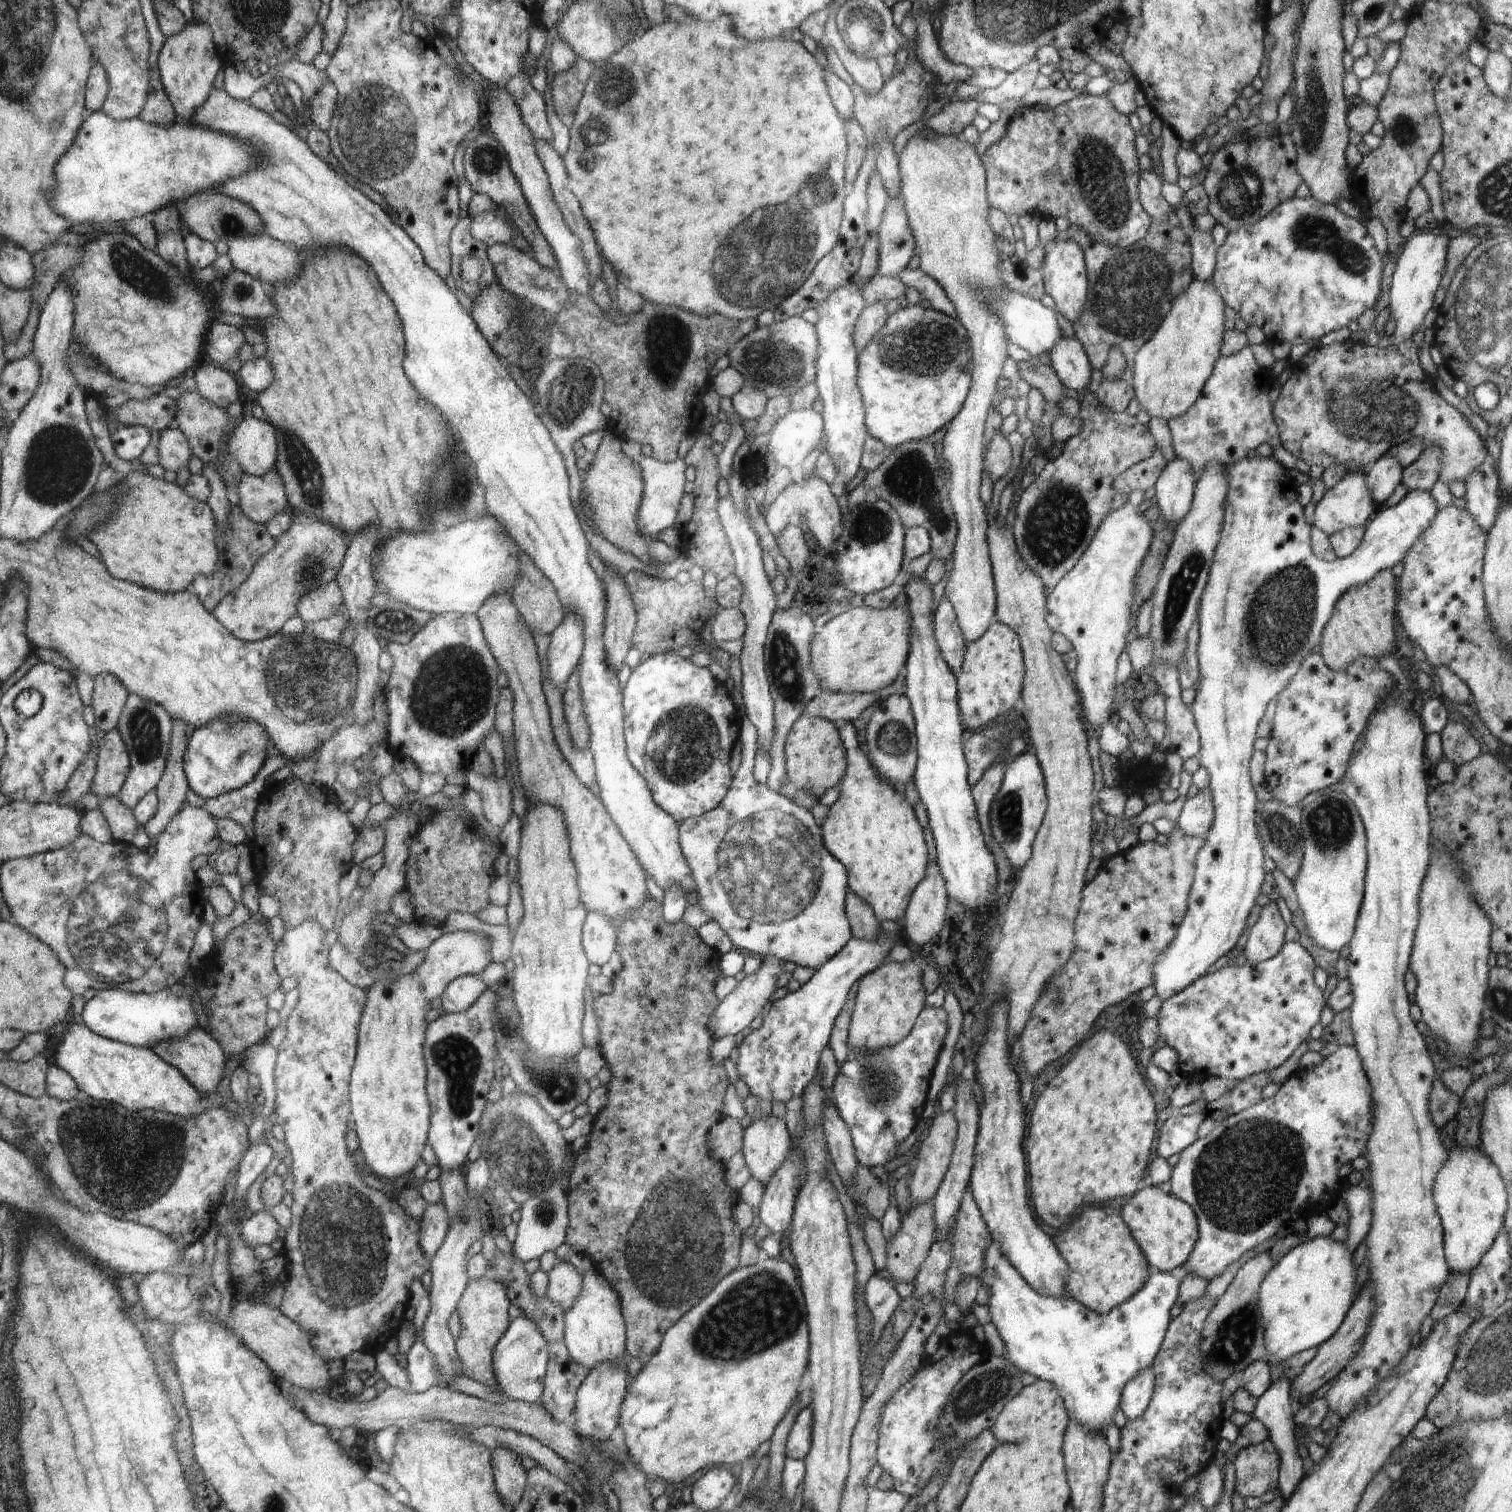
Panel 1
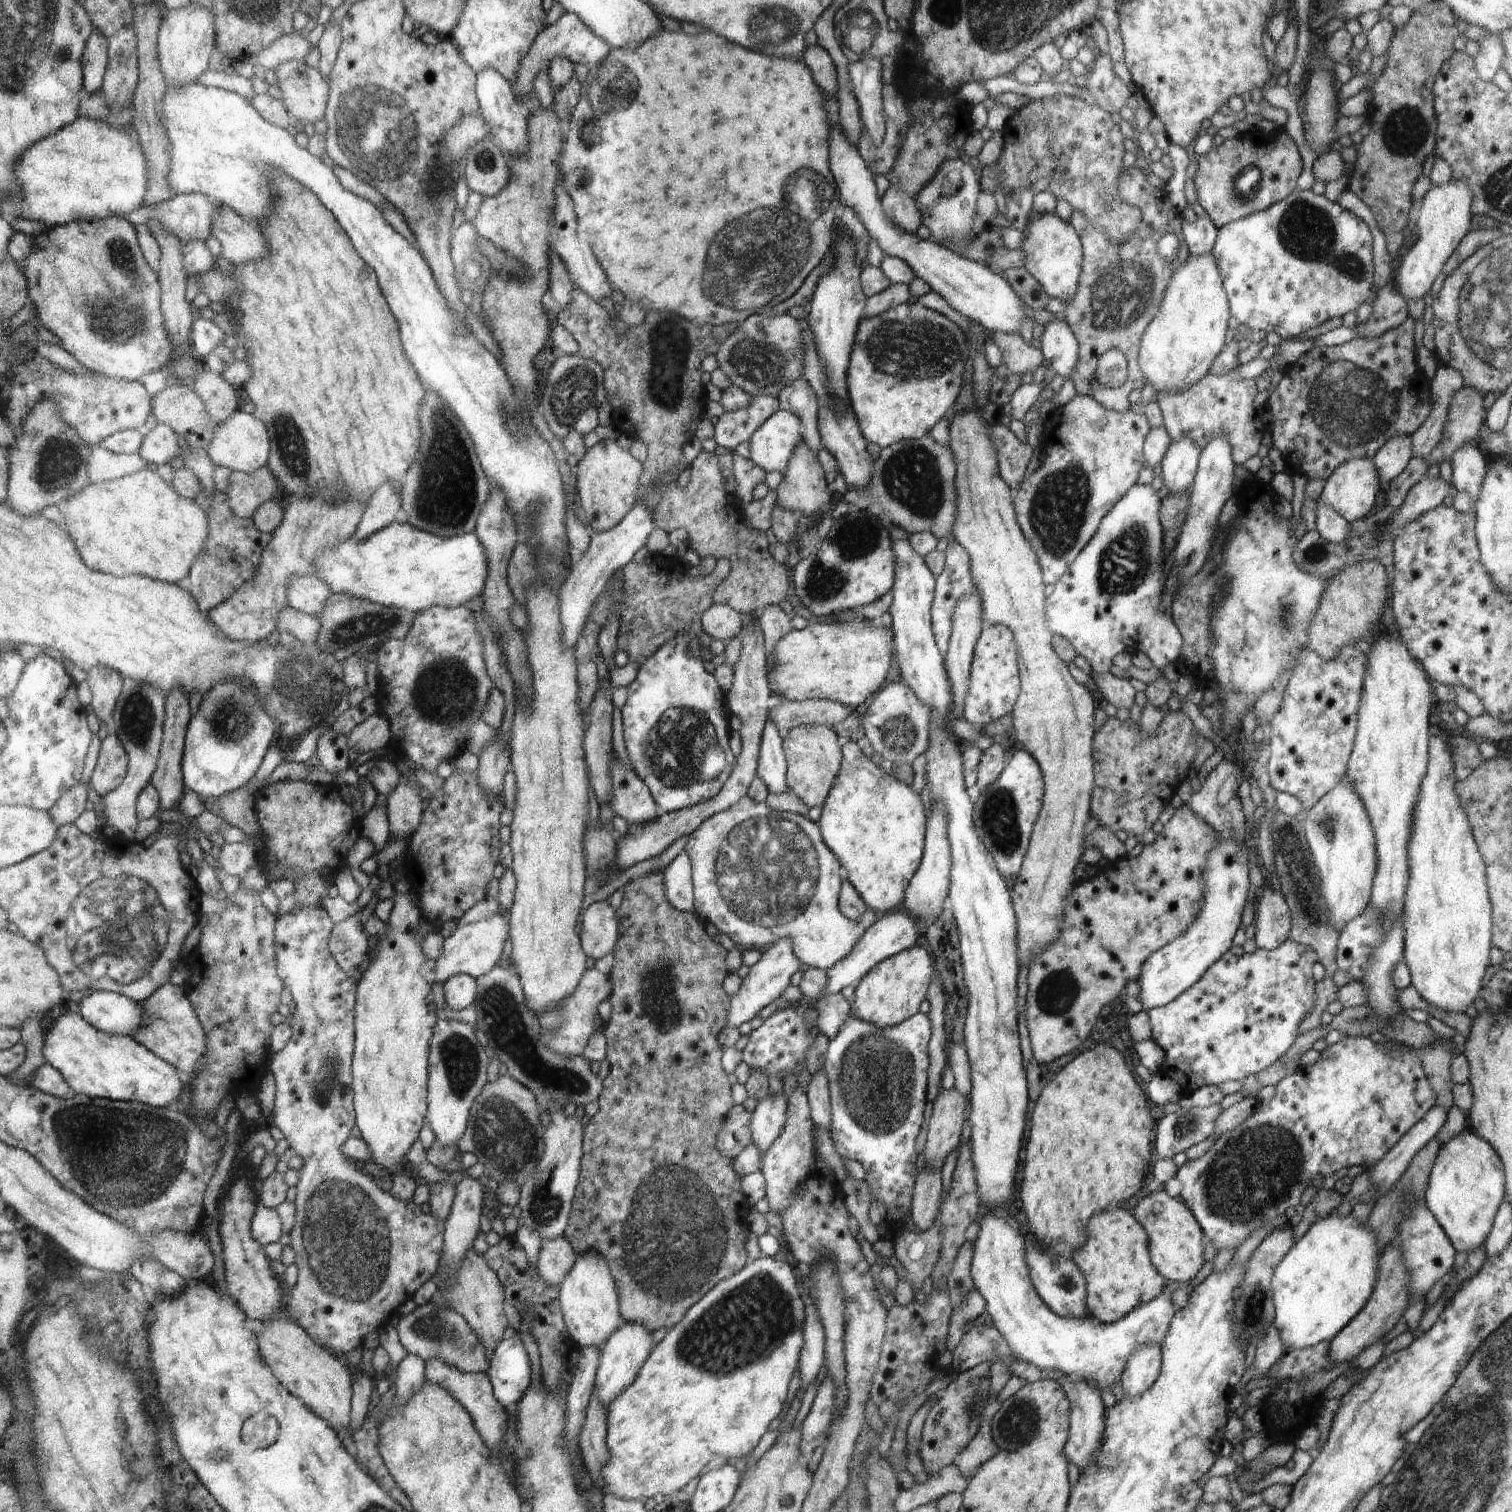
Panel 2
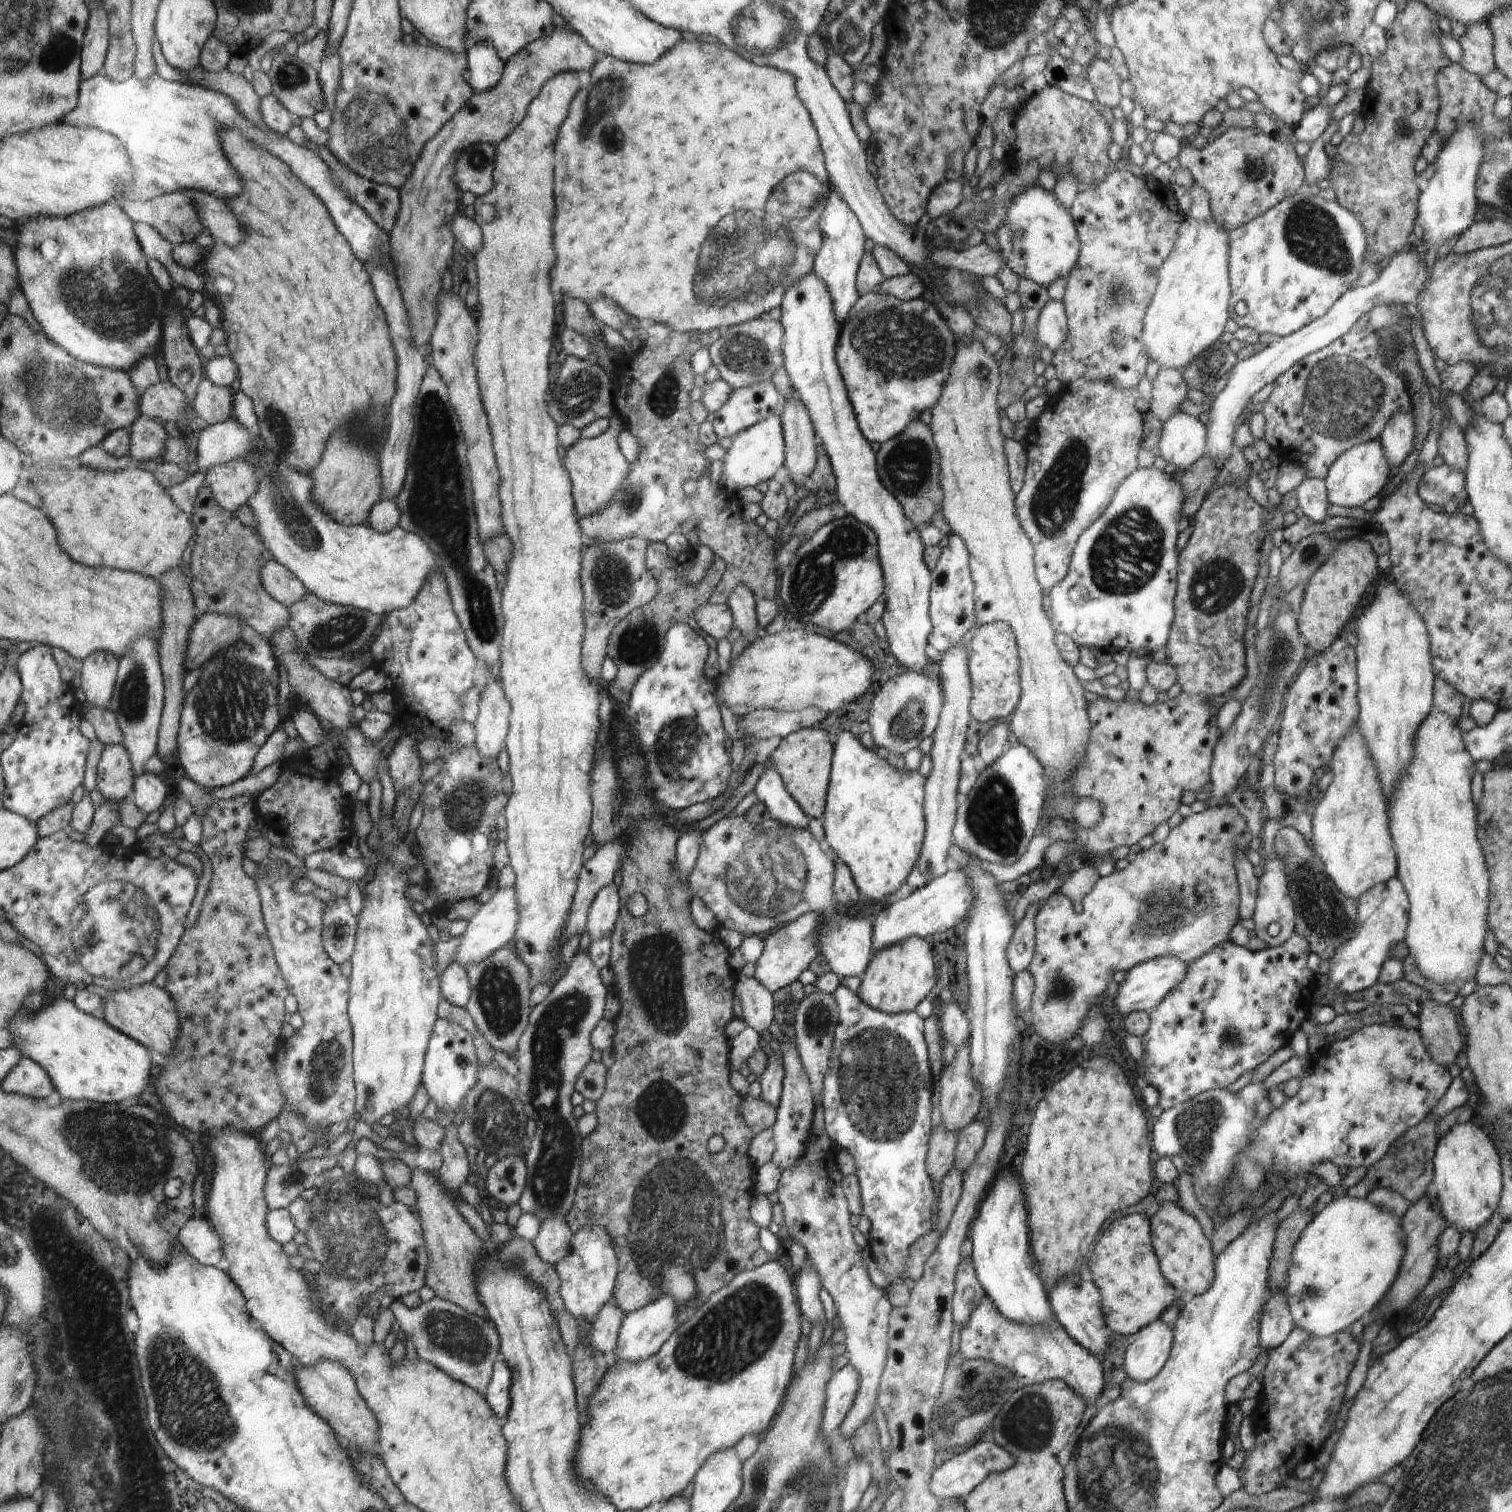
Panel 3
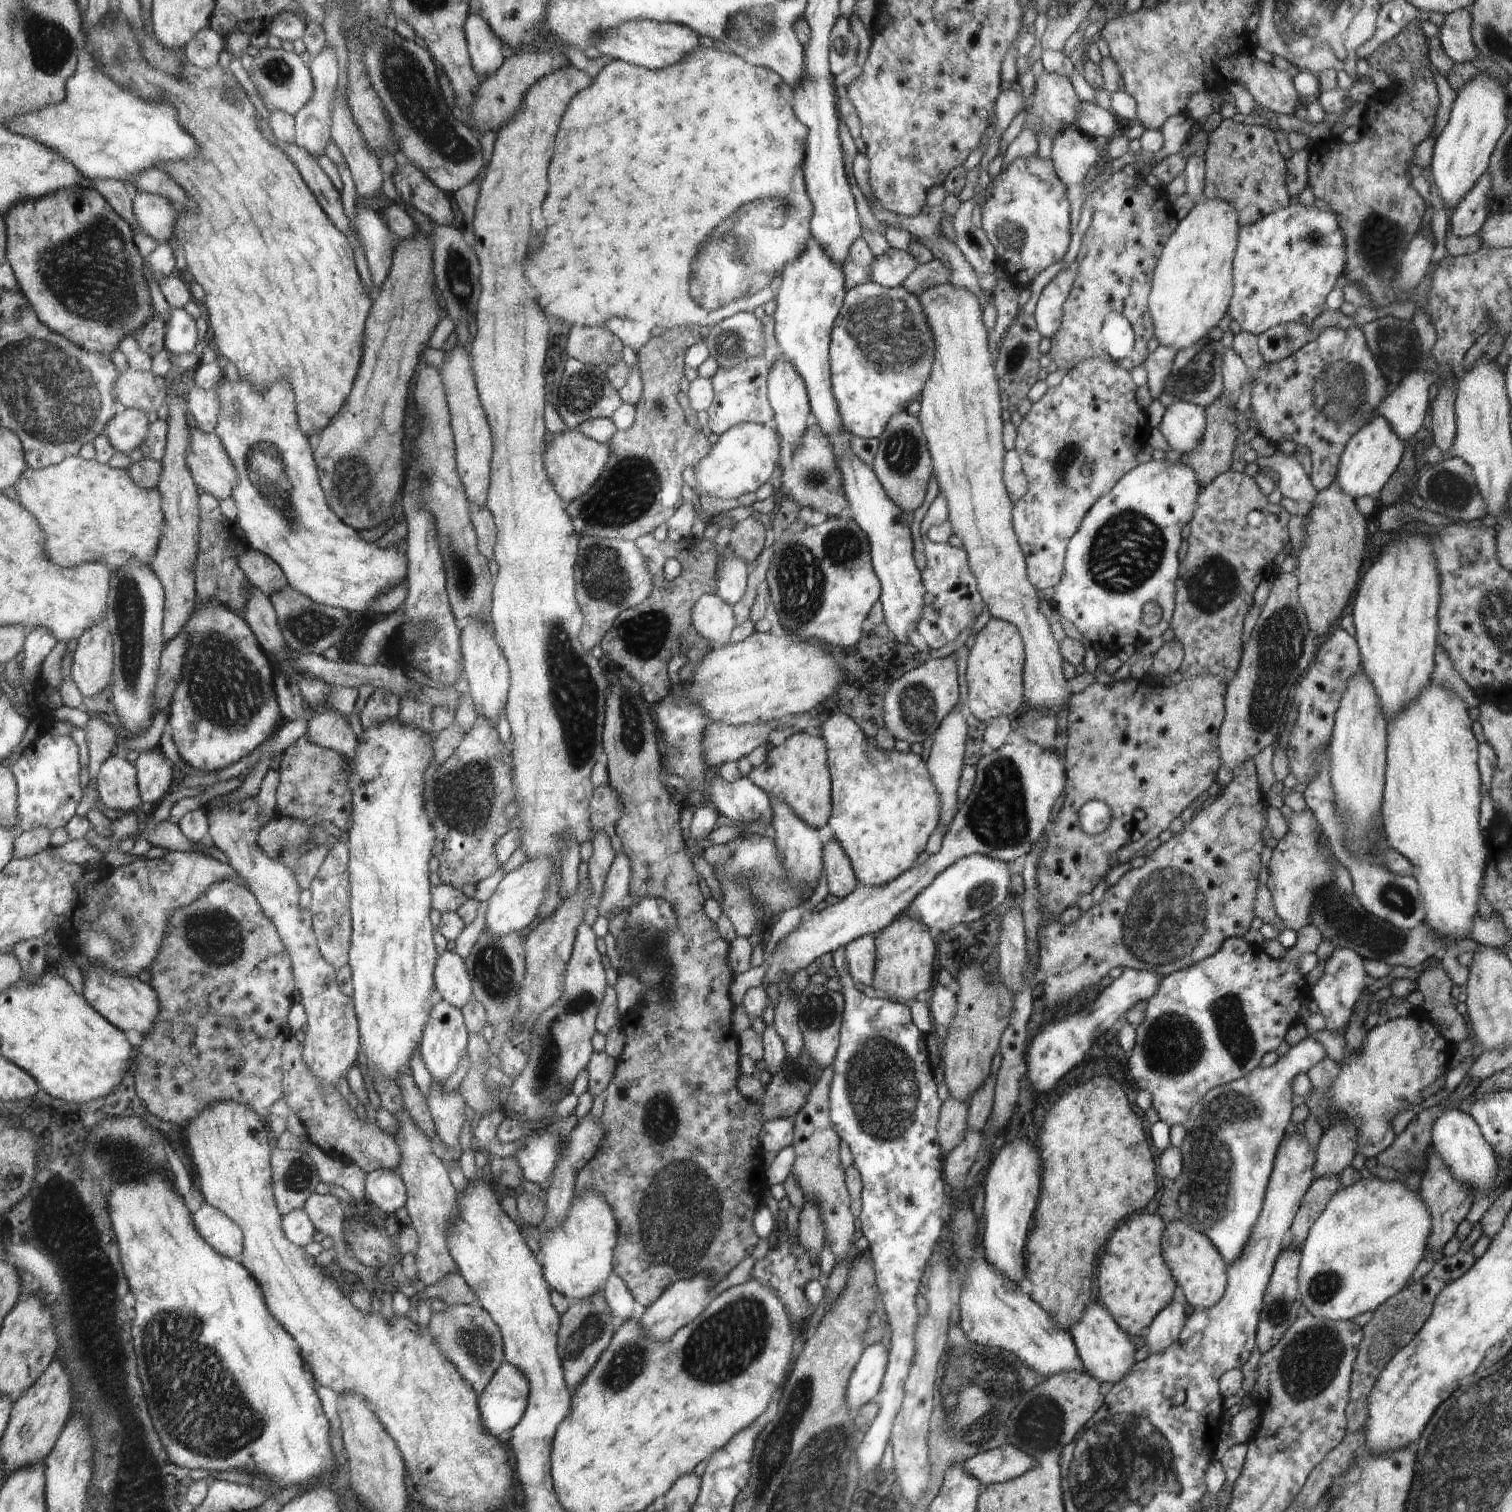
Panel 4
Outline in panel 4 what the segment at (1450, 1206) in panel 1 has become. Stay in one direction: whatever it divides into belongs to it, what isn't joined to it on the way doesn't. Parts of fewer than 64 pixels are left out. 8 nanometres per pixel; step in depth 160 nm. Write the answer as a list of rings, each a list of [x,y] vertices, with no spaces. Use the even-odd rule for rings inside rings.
[[[1460,1108],[1446,1109],[1434,1121],[1430,1141],[1454,1176],[1472,1187],[1478,1195],[1496,1187],[1492,1179],[1502,1169],[1501,1163],[1496,1160],[1491,1144],[1488,1144],[1476,1121],[1466,1111]]]

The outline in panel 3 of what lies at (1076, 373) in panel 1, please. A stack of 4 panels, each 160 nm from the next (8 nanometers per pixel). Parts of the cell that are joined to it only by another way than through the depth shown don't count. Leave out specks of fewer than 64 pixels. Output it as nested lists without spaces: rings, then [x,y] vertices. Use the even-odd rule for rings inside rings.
[[[1049,298],[1046,301],[1038,317],[1037,333],[1041,346],[1048,347],[1052,352],[1062,350],[1062,344],[1069,334],[1063,299]]]

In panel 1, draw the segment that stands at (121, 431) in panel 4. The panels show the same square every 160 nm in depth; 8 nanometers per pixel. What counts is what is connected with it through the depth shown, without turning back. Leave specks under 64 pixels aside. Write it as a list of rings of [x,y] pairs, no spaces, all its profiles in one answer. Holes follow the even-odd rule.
[[[180,428],[161,431],[158,445],[159,462],[168,469],[178,472],[182,466],[188,466],[193,450],[187,434]]]

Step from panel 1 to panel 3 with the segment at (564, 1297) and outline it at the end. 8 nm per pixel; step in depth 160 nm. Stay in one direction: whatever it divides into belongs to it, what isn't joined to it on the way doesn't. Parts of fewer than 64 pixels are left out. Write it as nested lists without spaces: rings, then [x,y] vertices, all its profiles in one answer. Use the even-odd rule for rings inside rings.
[[[549,1216],[541,1222],[538,1234],[531,1238],[536,1254],[548,1264],[555,1264],[571,1249],[573,1232],[565,1217]]]

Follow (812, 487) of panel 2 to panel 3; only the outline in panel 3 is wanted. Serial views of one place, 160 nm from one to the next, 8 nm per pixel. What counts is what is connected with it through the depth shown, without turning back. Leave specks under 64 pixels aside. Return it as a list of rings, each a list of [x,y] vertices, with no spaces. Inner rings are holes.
[[[795,394],[784,400],[780,411],[785,429],[786,468],[790,481],[802,486],[802,480],[808,479],[817,466],[816,428],[806,404]]]

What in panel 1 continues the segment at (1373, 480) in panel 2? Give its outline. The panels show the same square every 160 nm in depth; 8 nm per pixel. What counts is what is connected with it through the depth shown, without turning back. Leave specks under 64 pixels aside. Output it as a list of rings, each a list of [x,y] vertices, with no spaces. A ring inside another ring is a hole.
[[[1350,471],[1346,473],[1330,490],[1326,490],[1322,499],[1314,510],[1313,524],[1320,528],[1324,534],[1330,536],[1346,527],[1366,525],[1374,512],[1374,500],[1370,494],[1366,471]]]

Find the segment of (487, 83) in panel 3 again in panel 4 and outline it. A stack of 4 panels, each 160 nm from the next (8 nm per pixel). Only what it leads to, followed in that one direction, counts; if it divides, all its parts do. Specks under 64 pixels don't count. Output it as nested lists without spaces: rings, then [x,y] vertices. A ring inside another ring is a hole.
[[[471,12],[465,20],[465,31],[469,39],[471,62],[484,80],[486,76],[483,74],[487,72],[487,76],[490,76],[503,63],[506,57],[502,50],[503,42],[495,35],[487,20],[476,13]]]

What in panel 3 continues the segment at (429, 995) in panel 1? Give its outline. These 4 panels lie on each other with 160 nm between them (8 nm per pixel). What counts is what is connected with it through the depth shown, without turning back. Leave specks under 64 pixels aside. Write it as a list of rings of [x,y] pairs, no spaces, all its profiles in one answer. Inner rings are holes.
[[[498,888],[490,901],[482,904],[480,909],[468,922],[468,928],[462,935],[460,946],[454,961],[458,961],[464,968],[469,964],[483,961],[487,956],[506,947],[508,942],[514,938],[519,924],[518,900],[515,888]]]

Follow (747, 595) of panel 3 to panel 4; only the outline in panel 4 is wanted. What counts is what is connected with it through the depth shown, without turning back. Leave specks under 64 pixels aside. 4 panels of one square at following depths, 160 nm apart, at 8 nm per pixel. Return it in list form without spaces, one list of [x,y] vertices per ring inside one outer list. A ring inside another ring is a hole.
[[[728,545],[717,560],[717,590],[730,605],[735,605],[746,592],[746,581],[751,566]]]

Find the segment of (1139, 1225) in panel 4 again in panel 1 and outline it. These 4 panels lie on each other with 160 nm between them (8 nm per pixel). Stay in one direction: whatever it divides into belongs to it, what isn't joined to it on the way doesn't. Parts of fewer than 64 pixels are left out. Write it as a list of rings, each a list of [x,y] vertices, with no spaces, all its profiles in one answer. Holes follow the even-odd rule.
[[[1084,1208],[1078,1222],[1070,1224],[1064,1234],[1052,1235],[1058,1250],[1069,1264],[1071,1274],[1066,1284],[1068,1295],[1098,1314],[1108,1315],[1145,1286],[1149,1262],[1126,1220],[1114,1208]]]

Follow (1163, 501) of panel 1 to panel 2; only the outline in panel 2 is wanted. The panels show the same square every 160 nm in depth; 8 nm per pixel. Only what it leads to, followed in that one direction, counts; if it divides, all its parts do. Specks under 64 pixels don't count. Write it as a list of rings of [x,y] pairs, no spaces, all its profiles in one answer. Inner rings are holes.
[[[1188,437],[1171,441],[1167,453],[1158,464],[1157,472],[1162,473],[1163,484],[1170,494],[1188,492],[1193,483],[1201,450]]]

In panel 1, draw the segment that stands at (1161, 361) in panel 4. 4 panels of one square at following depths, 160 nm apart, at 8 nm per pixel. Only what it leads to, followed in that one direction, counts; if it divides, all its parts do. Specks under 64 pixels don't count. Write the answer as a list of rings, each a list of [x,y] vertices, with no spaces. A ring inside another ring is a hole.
[[[1250,344],[1238,354],[1221,356],[1195,403],[1186,412],[1167,420],[1175,456],[1188,461],[1198,478],[1207,462],[1234,464],[1264,442],[1270,446],[1280,444],[1268,400],[1274,380],[1271,370],[1255,361]]]

